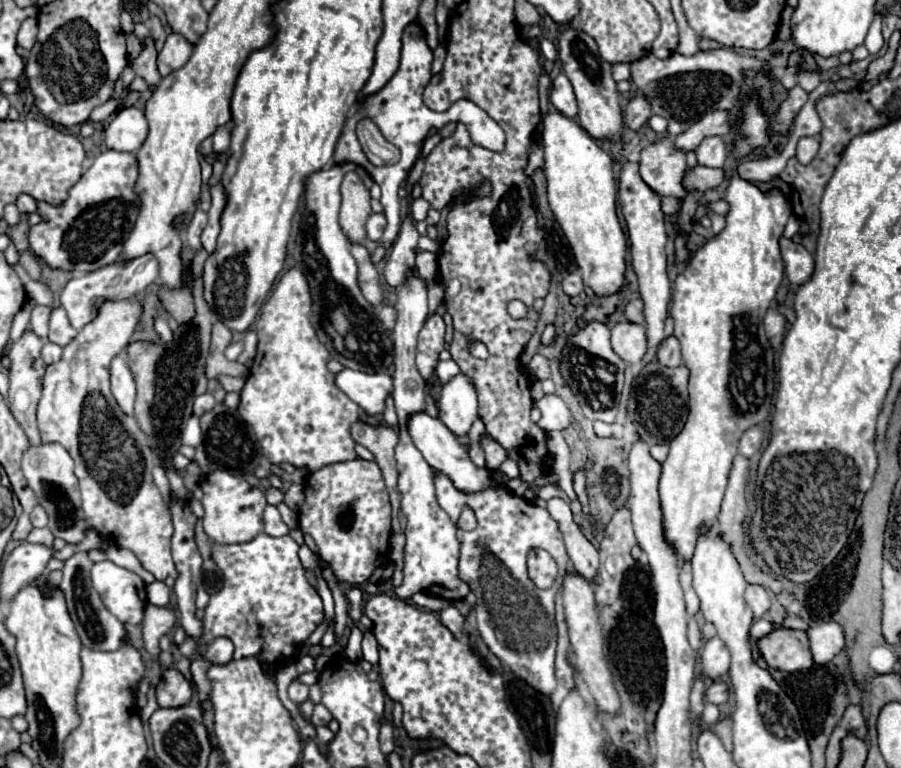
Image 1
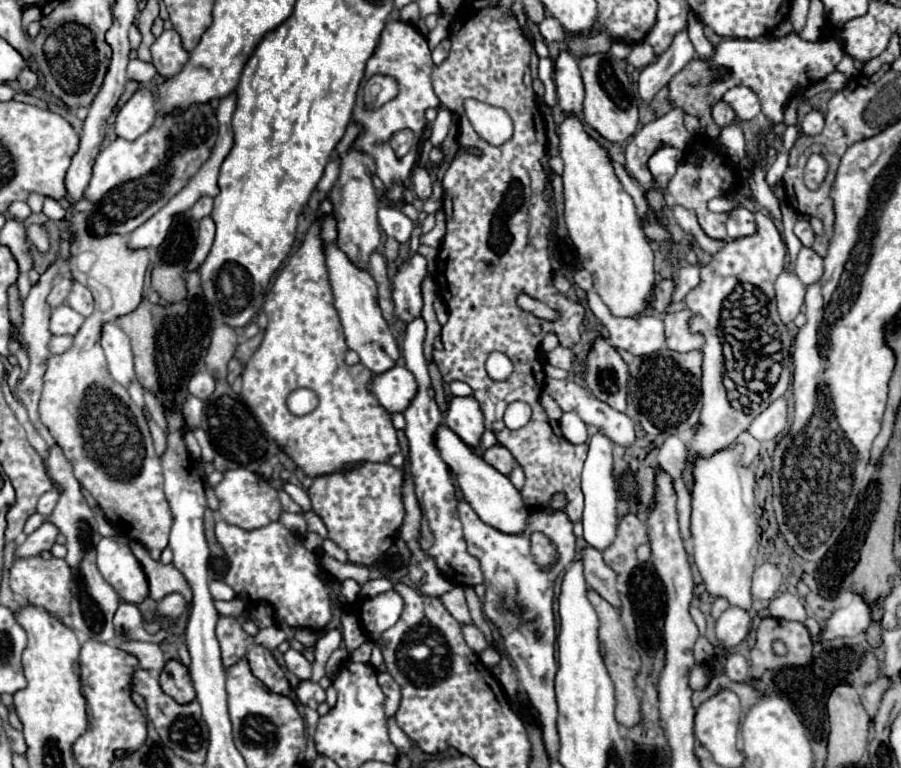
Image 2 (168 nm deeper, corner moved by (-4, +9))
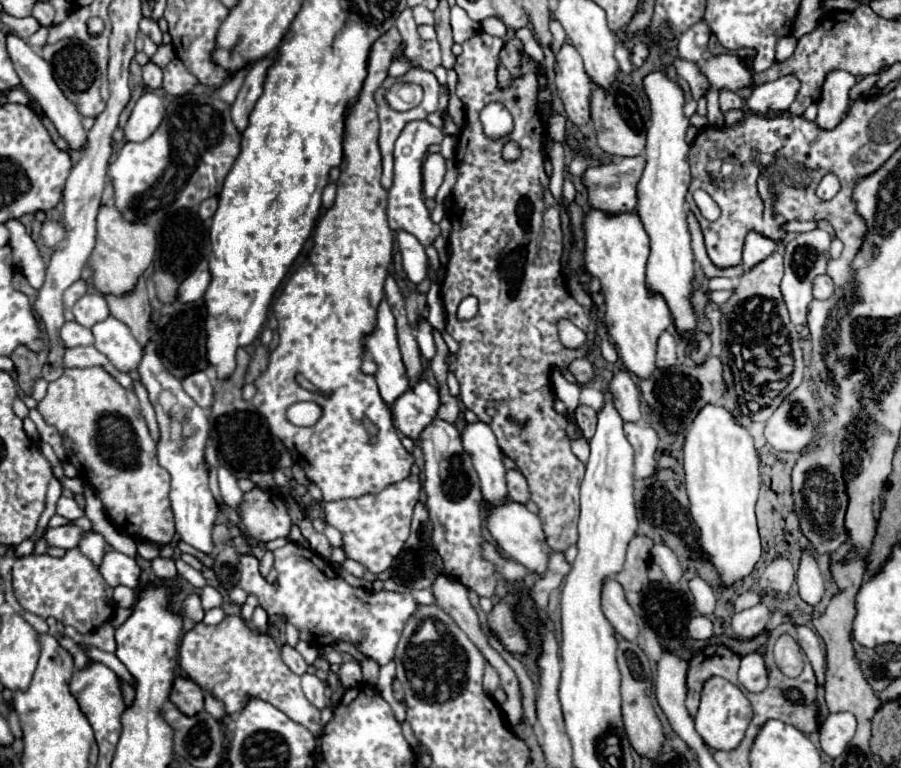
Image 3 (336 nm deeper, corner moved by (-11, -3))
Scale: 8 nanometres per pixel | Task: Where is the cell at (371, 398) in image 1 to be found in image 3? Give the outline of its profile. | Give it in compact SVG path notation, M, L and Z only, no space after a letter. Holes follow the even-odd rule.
M420 381L414 389L406 391L394 405L396 427L402 435L416 441L420 433L438 417L440 393L428 381Z

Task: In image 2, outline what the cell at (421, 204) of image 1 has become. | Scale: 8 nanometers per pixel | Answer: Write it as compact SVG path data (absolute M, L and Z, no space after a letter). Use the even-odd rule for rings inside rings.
M415 169L413 175L411 175L411 181L413 181L413 191L421 201L431 197L433 183L431 183L431 177L429 177L429 173L425 169Z

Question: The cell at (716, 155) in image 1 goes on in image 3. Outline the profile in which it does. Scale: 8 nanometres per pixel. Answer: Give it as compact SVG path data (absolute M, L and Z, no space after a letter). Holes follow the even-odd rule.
M720 89L720 109L728 111L728 109L742 109L744 101L738 97L736 91L730 89Z

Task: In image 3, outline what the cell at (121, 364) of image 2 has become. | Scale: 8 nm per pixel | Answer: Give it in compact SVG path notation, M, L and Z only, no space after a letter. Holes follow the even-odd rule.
M108 315L104 321L92 327L92 333L94 333L94 347L102 351L116 369L126 373L136 369L136 363L140 363L142 347L122 321Z

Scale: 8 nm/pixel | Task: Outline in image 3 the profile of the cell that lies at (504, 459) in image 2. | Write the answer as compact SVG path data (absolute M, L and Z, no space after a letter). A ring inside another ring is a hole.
M512 469L512 471L508 471L506 479L508 479L508 491L510 491L512 501L522 503L522 505L528 503L530 491L528 491L528 483L526 483L524 475L522 475L518 469Z

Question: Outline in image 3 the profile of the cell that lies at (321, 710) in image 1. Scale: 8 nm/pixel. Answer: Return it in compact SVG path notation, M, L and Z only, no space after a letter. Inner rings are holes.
M304 673L302 675L302 689L304 689L304 695L308 697L308 701L312 705L316 705L318 709L326 707L326 687L316 675Z

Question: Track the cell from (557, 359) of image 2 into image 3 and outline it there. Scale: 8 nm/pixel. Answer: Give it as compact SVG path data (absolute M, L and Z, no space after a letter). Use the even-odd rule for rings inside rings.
M576 359L576 361L572 361L568 371L576 377L576 383L580 383L580 385L590 383L592 377L594 377L594 367L592 367L592 363L588 359Z

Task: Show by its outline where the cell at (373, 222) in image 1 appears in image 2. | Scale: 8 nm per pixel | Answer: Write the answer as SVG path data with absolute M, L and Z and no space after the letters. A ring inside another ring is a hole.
M379 207L379 225L385 231L387 237L397 239L399 243L407 243L411 233L413 233L413 223L409 217L405 217L401 211L397 211L395 207Z

